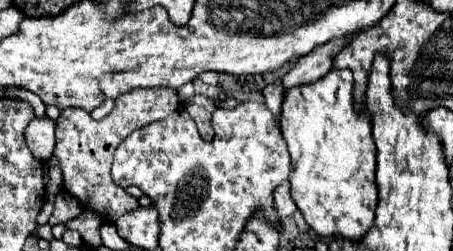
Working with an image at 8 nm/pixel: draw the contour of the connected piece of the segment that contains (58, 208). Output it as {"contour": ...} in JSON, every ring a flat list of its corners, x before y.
{"contour":[[58,193,54,199,54,213,50,215,50,225,58,225,58,223,68,223,70,219,78,217,82,213,82,205,80,201,70,195,70,193]]}

